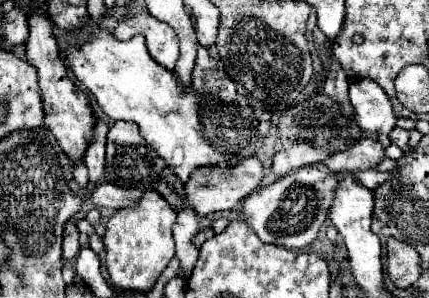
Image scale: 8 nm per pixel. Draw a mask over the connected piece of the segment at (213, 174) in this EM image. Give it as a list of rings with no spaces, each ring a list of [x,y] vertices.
[[[249,157],[249,159],[243,159],[243,161],[237,161],[237,163],[223,163],[221,167],[205,167],[205,169],[199,169],[193,173],[193,177],[189,179],[189,183],[185,183],[185,191],[187,191],[187,197],[181,199],[179,195],[175,195],[165,181],[159,181],[157,185],[157,191],[161,195],[165,195],[167,203],[169,205],[191,205],[195,209],[197,215],[205,217],[205,215],[211,215],[211,213],[217,213],[217,211],[225,211],[225,209],[233,209],[241,199],[245,199],[249,193],[253,193],[261,181],[265,177],[265,167],[263,163],[257,159],[257,157]]]

